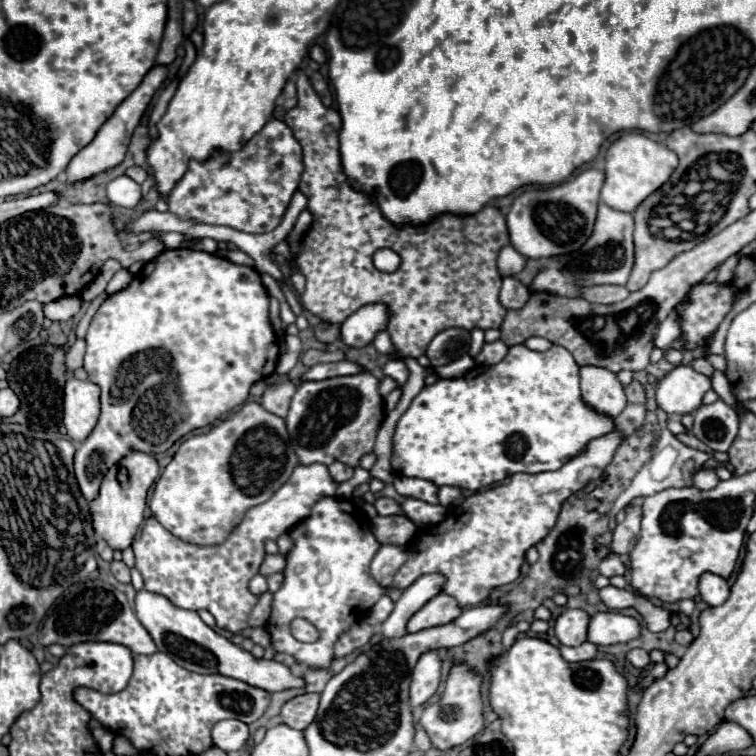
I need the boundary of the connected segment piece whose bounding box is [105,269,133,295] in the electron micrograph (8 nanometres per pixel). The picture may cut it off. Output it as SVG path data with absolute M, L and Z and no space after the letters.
M121 269L121 271L119 271L119 273L115 273L115 275L113 275L113 279L107 283L105 293L107 293L107 295L113 295L113 293L117 293L117 291L125 289L125 287L131 283L131 279L133 279L133 275L129 275L125 269Z

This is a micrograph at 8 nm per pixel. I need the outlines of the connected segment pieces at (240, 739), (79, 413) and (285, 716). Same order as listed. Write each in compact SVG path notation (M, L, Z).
M227 719L213 725L213 743L223 751L239 751L245 747L249 737L249 727L243 721Z
M69 377L65 383L65 397L63 397L63 425L67 427L67 435L75 441L81 443L85 441L93 427L97 425L99 419L99 387L91 381L79 381L75 377Z
M303 693L287 701L281 709L281 721L293 729L303 731L317 713L319 707L319 693Z

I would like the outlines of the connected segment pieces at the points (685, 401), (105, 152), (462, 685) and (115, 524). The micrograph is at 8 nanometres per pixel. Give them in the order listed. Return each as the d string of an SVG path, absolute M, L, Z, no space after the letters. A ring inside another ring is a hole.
M677 367L667 373L657 385L657 405L667 415L685 415L693 413L703 395L711 389L711 379L693 371L691 367Z
M155 65L149 69L149 75L145 75L145 79L139 83L139 87L127 97L121 101L121 105L113 111L113 115L101 125L101 129L97 131L97 135L93 137L93 141L89 145L85 145L69 163L67 167L67 179L69 181L81 181L81 179L87 179L87 177L93 177L101 171L107 171L115 165L119 165L125 157L125 151L127 151L127 145L131 141L131 135L135 131L135 127L139 125L147 105L151 103L151 97L153 93L157 91L157 87L167 79L167 73L169 73L169 67L167 65Z
M453 663L449 677L445 681L445 691L437 703L425 705L419 725L427 731L433 747L451 749L483 729L483 701L481 701L481 681L483 677L475 673L467 663Z
M131 451L125 459L119 459L103 477L99 497L91 501L91 515L93 515L93 529L101 535L113 549L125 549L131 545L139 525L143 523L145 499L149 487L155 483L159 475L159 465L153 455L145 455L143 451Z

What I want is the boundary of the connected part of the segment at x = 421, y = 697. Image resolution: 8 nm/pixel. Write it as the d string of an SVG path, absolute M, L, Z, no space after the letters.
M427 651L419 657L411 679L411 705L423 705L439 687L441 659L437 651Z

